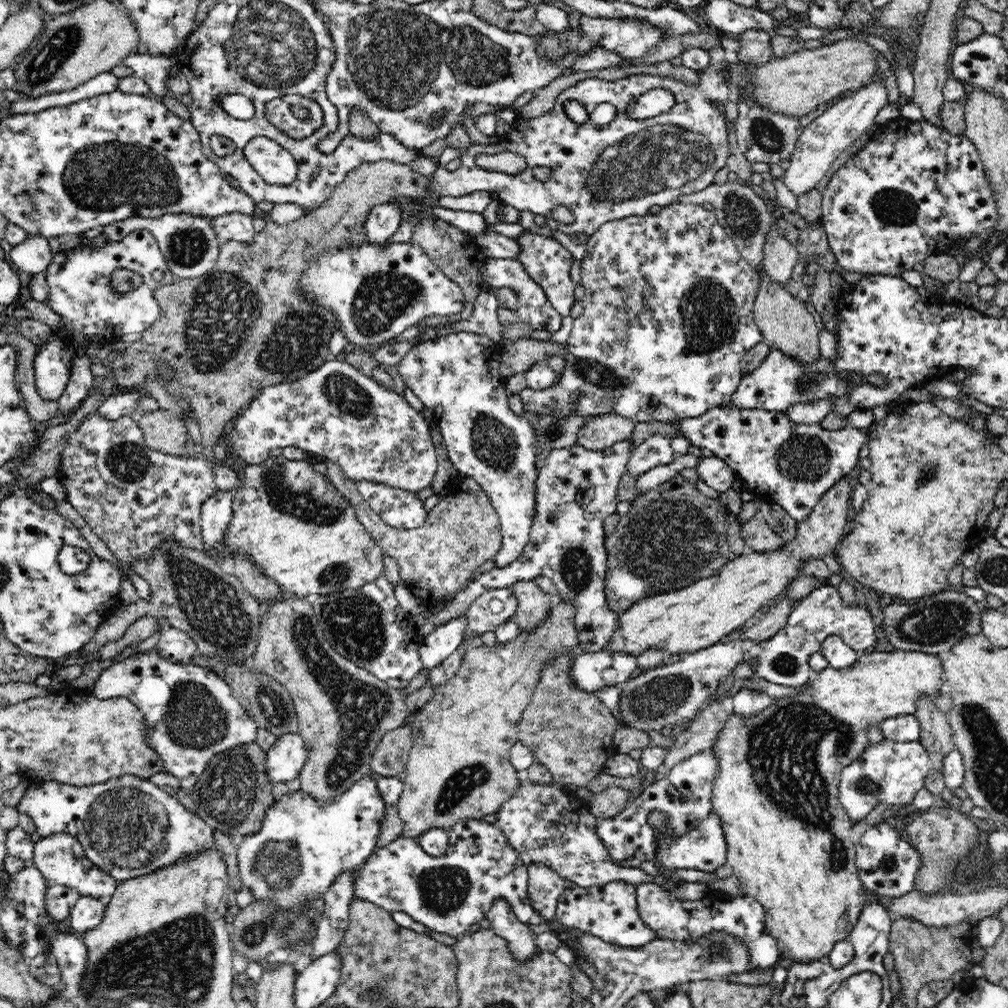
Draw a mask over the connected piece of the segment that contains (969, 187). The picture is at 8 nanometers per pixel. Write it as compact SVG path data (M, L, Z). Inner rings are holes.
M900 116L876 127L876 131L870 142L864 146L850 159L844 166L832 176L823 192L821 204L821 219L819 222L824 227L827 234L827 241L835 254L837 263L850 272L859 272L862 275L884 275L889 277L900 277L902 272L912 270L918 262L932 255L940 255L944 250L953 252L954 244L959 244L961 240L970 240L972 236L978 236L981 244L984 244L992 236L992 228L996 226L998 220L998 206L992 187L986 179L982 159L978 154L978 149L965 134L955 135L948 132L944 127L938 127L926 119L913 121Z

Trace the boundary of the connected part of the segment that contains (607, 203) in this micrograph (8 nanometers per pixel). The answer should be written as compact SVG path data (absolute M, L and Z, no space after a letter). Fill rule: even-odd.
M710 49L710 65L706 70L700 72L701 82L699 85L685 85L681 81L669 77L650 76L650 74L632 74L626 78L620 78L616 82L600 80L600 78L586 78L582 82L569 87L561 92L555 100L552 110L540 117L523 119L512 124L504 137L490 145L473 143L462 154L461 165L454 171L446 167L438 166L430 176L427 195L430 198L452 197L458 204L465 195L476 191L486 191L500 199L507 205L517 209L519 212L528 210L534 215L542 215L546 218L547 226L550 229L561 230L566 234L584 232L594 234L605 222L620 220L632 216L645 216L656 209L664 208L668 203L676 203L678 197L685 194L695 193L704 190L714 183L714 175L718 170L727 166L729 155L729 138L726 127L726 118L717 106L710 103L711 100L724 102L731 98L731 89L728 86L726 68L734 62L734 57L719 49ZM663 88L669 90L675 96L675 103L668 112L663 112L652 118L636 121L626 115L628 102L640 98L648 90ZM574 99L582 102L588 108L588 113L593 111L595 106L602 103L610 103L616 107L614 120L602 124L596 128L591 122L576 124L572 122L564 112L563 106L567 100ZM499 152L517 152L526 159L526 168L518 174L504 174L484 169L480 163L481 155L498 154ZM536 166L548 168L547 179L543 182L534 177ZM557 205L568 207L574 216L575 221L570 224L560 223L551 218L550 213Z

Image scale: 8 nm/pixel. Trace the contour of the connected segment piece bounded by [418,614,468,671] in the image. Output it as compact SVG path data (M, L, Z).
M464 614L447 620L425 637L421 637L418 653L423 668L431 671L440 666L462 644L467 629L467 618Z

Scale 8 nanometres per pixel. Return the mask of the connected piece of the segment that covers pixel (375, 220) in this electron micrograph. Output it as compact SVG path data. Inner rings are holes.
M392 201L377 205L366 217L364 232L370 244L384 244L398 230L405 217Z

